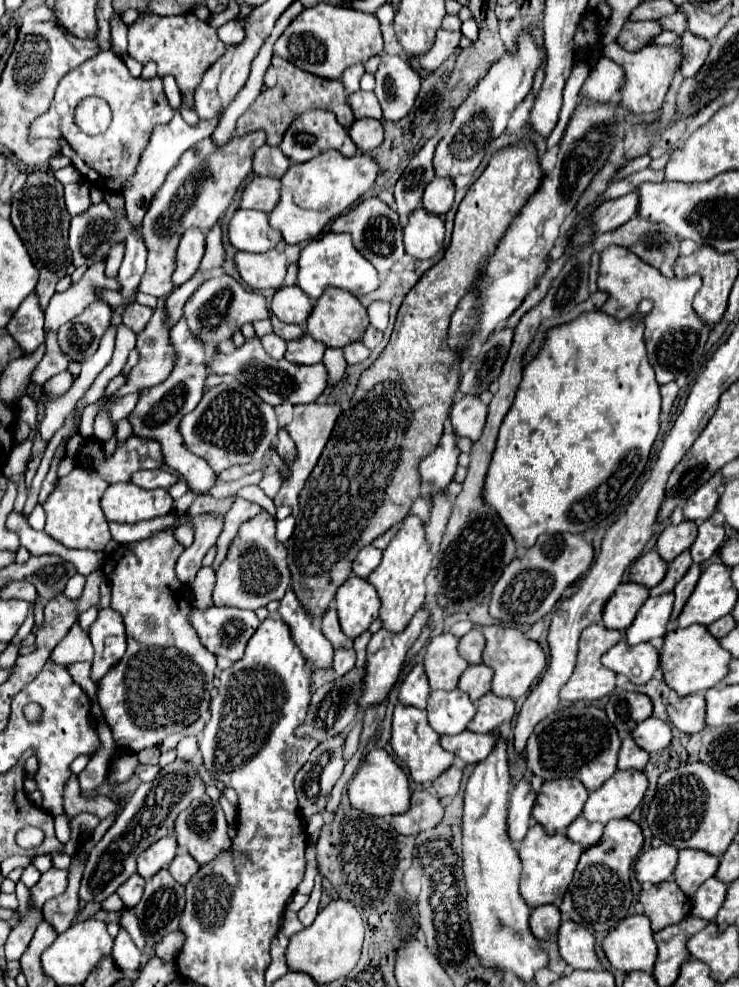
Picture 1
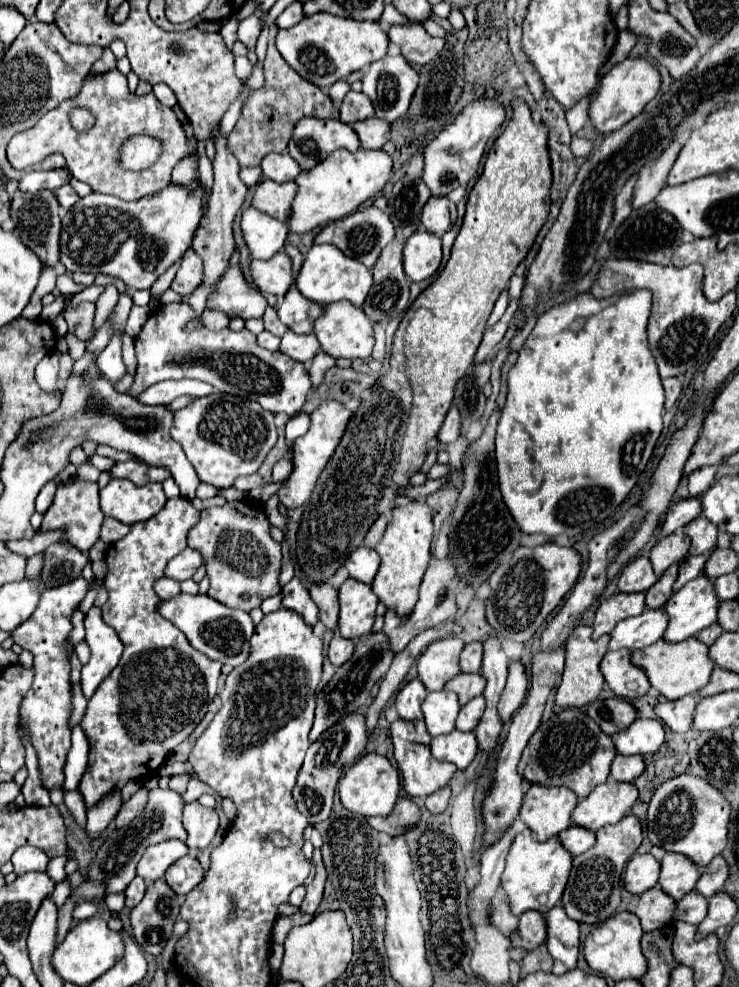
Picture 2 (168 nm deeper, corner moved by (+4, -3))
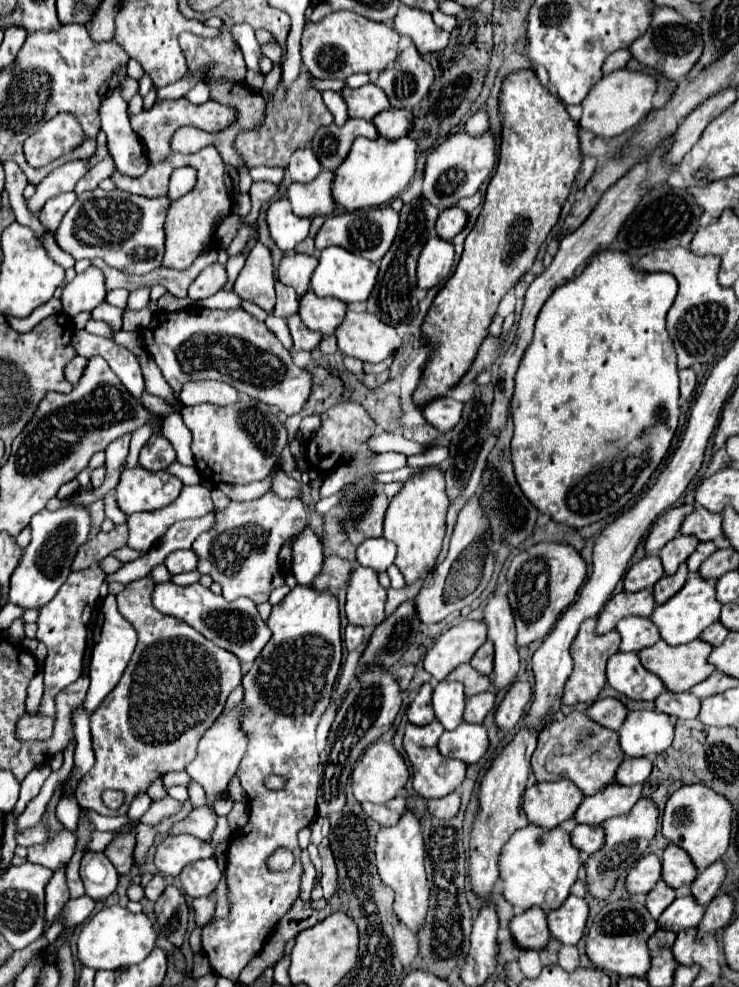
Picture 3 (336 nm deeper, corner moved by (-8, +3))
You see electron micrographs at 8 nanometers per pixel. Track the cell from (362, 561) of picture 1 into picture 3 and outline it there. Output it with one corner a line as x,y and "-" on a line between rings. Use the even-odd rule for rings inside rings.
380,537
380,539
366,539
364,543
358,545
356,557
358,557
360,565
370,567
376,573
382,573
382,571
386,571
394,563
396,545
386,541
384,537

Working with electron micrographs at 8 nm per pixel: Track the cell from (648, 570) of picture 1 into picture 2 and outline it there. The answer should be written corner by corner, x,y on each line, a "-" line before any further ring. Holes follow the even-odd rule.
634,557
628,565
624,565
624,569
620,573
618,591
622,591
622,593
644,593
656,581
658,581
658,577
652,571
650,559

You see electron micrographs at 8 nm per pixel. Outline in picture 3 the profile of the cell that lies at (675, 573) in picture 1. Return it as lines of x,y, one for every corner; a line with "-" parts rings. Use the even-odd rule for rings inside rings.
682,563
674,575
664,575
664,577
654,585
654,597
656,597
656,603
662,605
662,603
666,603
670,597
674,597
674,593
680,591
680,589
684,587
686,577
688,577
686,563

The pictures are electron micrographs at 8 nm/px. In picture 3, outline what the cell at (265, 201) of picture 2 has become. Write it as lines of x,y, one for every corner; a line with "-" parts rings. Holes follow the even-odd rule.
322,169
322,173
310,183
292,183
286,189
286,199
292,205
292,211
300,217
316,217
316,215
330,215
336,205
330,195
334,173

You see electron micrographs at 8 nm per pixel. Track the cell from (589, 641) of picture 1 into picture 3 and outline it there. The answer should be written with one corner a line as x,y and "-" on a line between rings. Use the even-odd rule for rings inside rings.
588,619
582,623
578,637
572,643
572,659
574,659
574,669
564,685
564,695
562,695
562,703
564,705
576,705
576,703
584,703
584,701
596,701
598,693
604,689
606,685
606,661
610,655
614,655
620,647
620,635
618,631
610,631
608,635
596,635
594,633
596,627
596,619

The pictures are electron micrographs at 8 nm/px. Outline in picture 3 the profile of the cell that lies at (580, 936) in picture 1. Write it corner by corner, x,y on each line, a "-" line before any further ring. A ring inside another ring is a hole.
570,895
564,905
548,913
550,933
564,945
578,945
584,935
588,919
588,905
584,899

